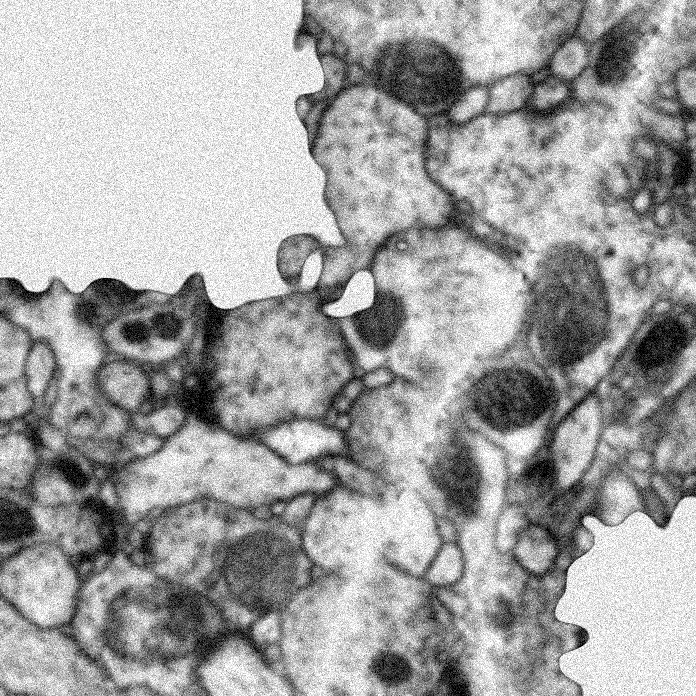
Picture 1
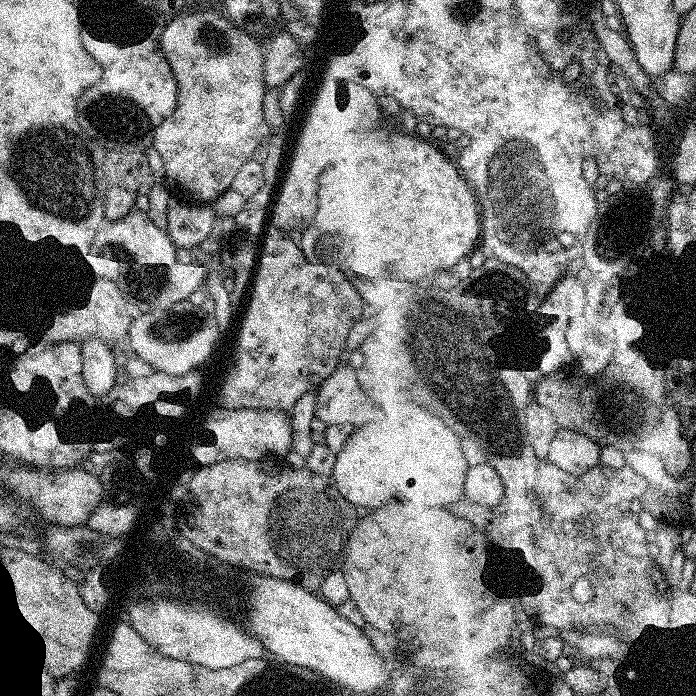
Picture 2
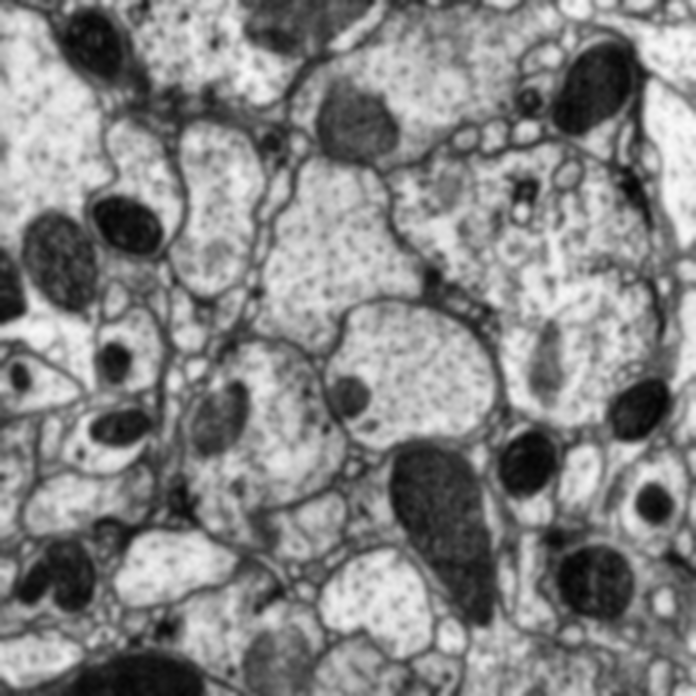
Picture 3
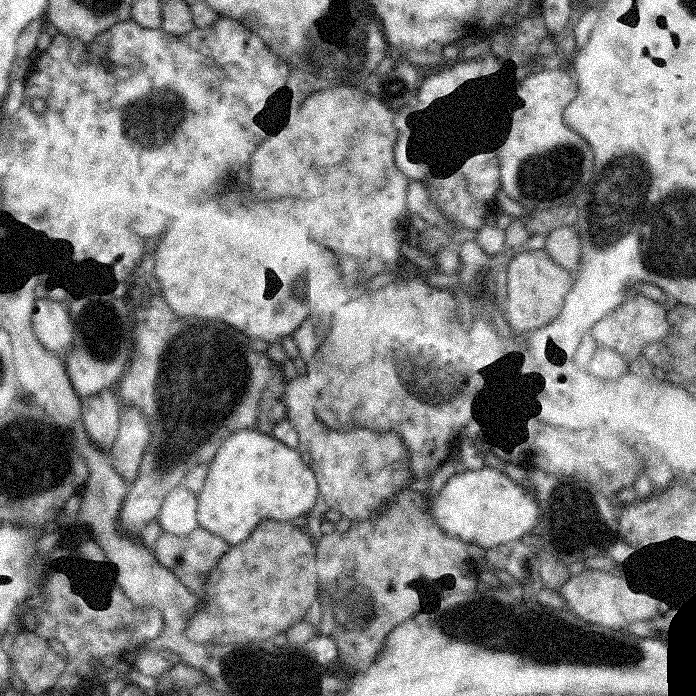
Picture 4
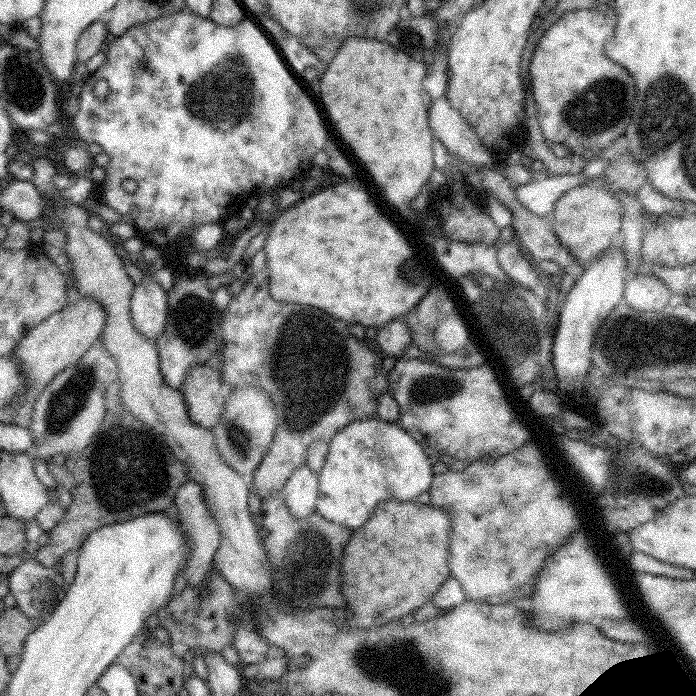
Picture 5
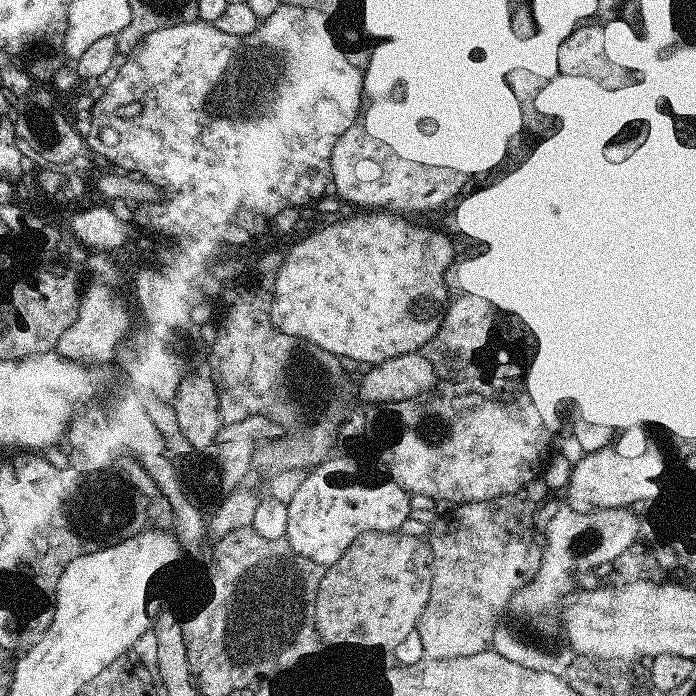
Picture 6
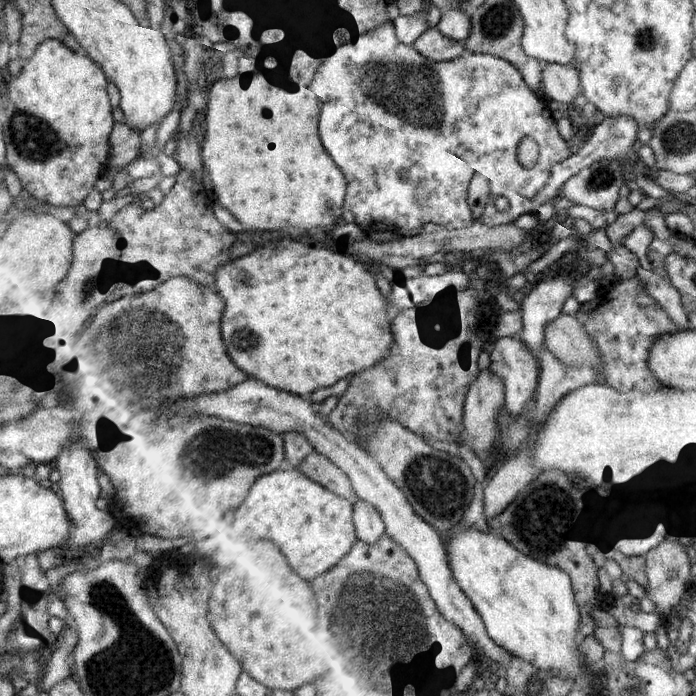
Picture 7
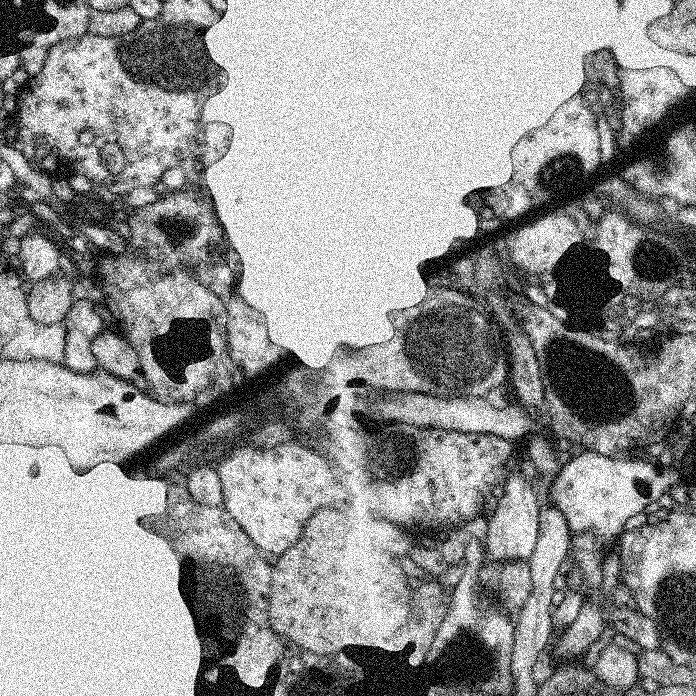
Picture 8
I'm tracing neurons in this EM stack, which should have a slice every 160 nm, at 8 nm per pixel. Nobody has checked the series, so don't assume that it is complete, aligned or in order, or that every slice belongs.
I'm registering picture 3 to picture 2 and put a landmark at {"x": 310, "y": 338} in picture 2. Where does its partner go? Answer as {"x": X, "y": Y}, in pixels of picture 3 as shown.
{"x": 303, "y": 469}

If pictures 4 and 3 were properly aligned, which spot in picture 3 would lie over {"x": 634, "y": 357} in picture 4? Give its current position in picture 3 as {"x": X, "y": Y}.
{"x": 29, "y": 402}

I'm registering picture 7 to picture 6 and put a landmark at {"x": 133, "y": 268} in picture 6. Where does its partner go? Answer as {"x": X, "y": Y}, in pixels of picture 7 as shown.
{"x": 548, "y": 309}

